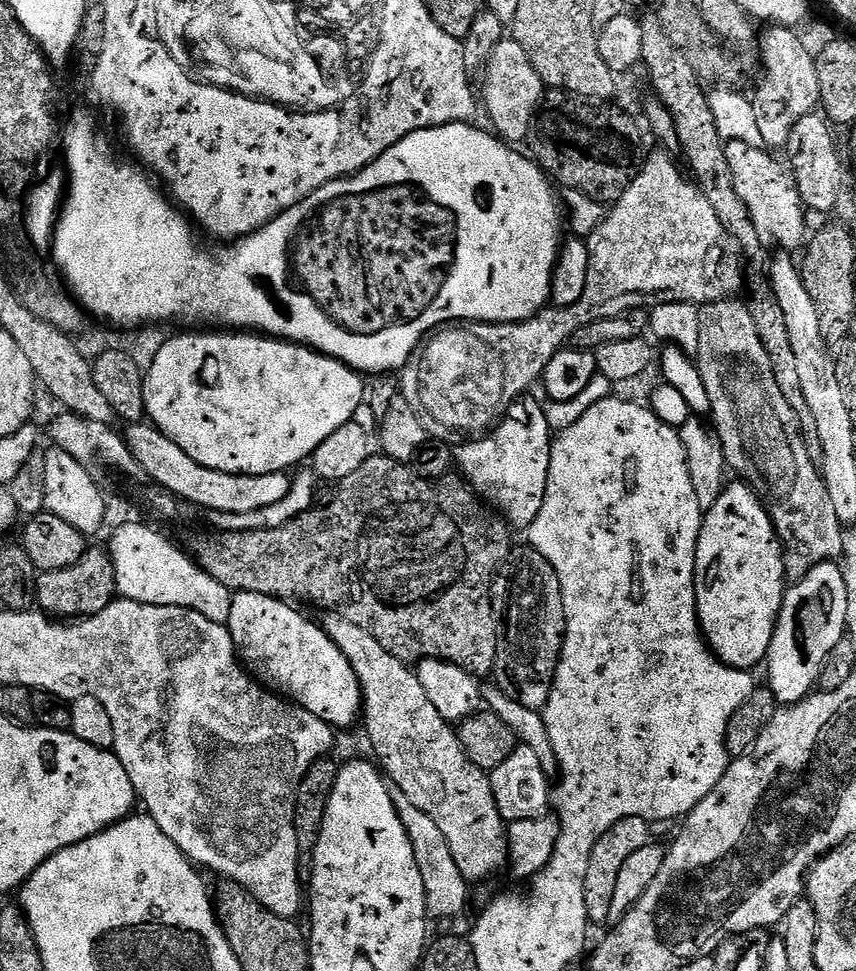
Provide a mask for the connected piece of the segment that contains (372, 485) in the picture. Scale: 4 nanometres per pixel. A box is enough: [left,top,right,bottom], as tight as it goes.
[190,454,513,678]

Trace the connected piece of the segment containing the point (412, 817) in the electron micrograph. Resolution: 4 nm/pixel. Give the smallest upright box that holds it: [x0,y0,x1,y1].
[396,795,469,921]

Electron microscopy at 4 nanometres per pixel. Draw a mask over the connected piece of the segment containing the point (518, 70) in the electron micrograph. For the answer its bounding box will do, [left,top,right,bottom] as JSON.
[482,38,546,142]

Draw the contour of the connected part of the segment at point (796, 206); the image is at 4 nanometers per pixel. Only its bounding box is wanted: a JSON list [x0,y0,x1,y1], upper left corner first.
[724,141,806,250]

